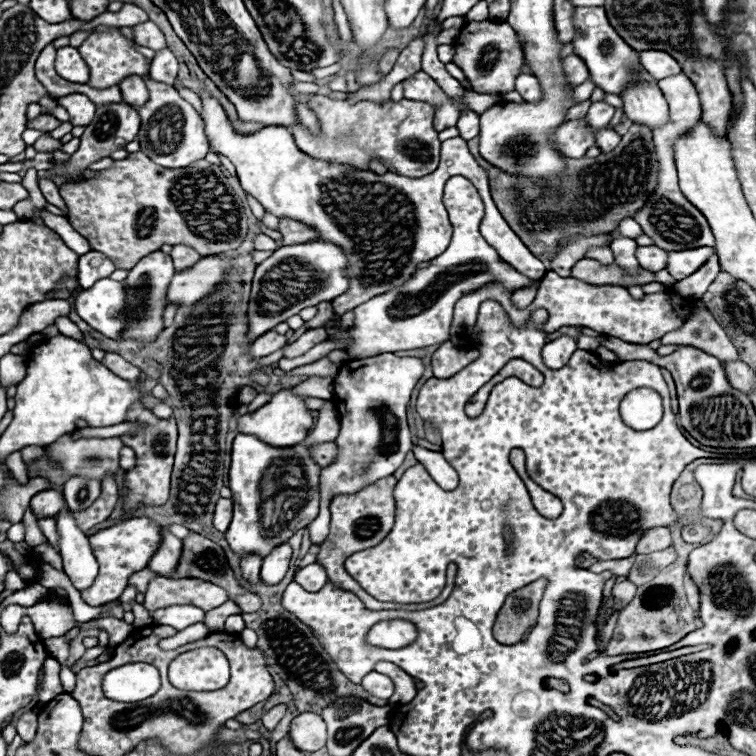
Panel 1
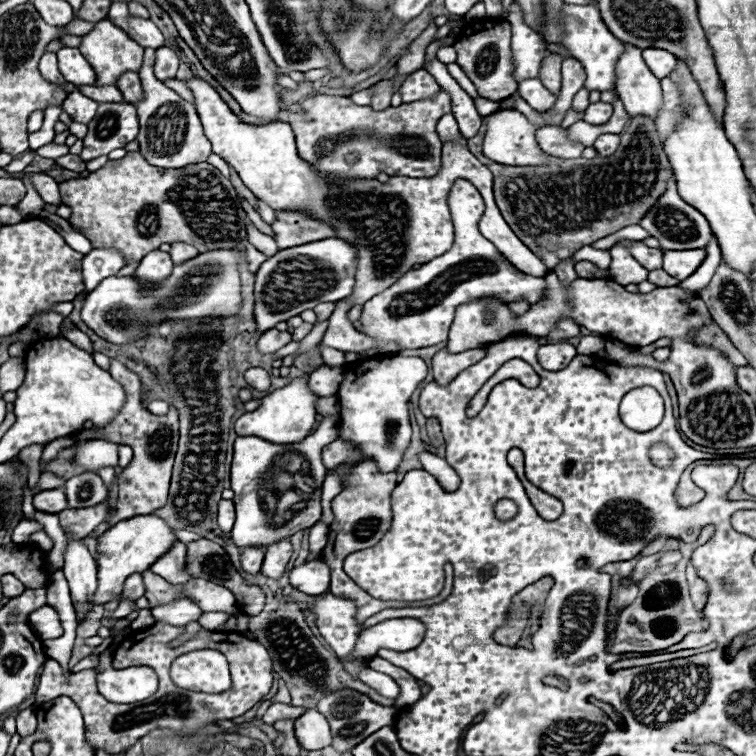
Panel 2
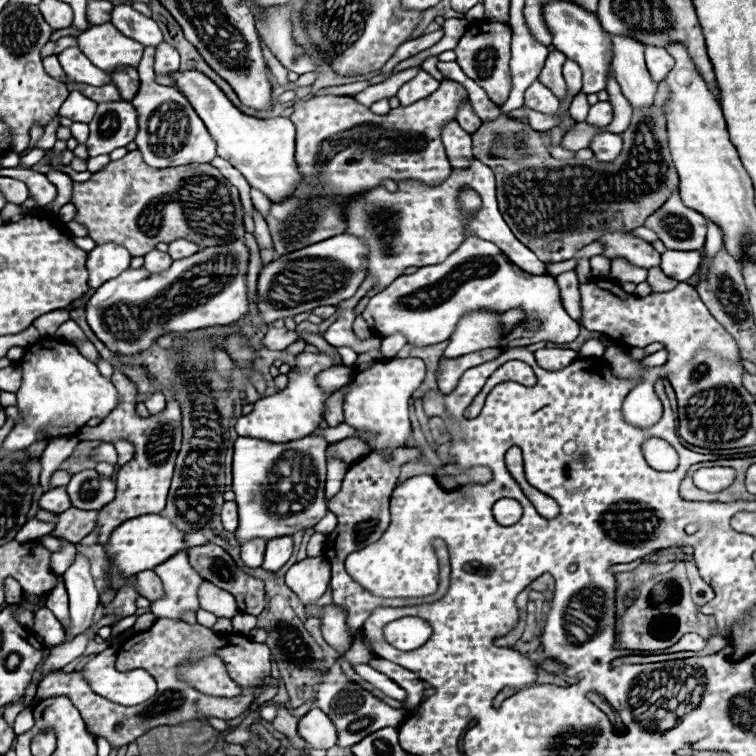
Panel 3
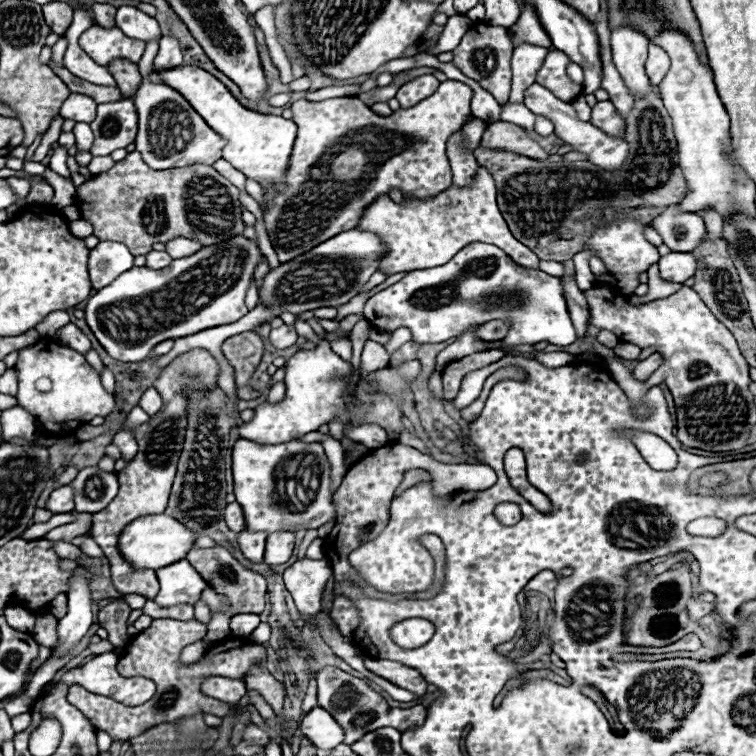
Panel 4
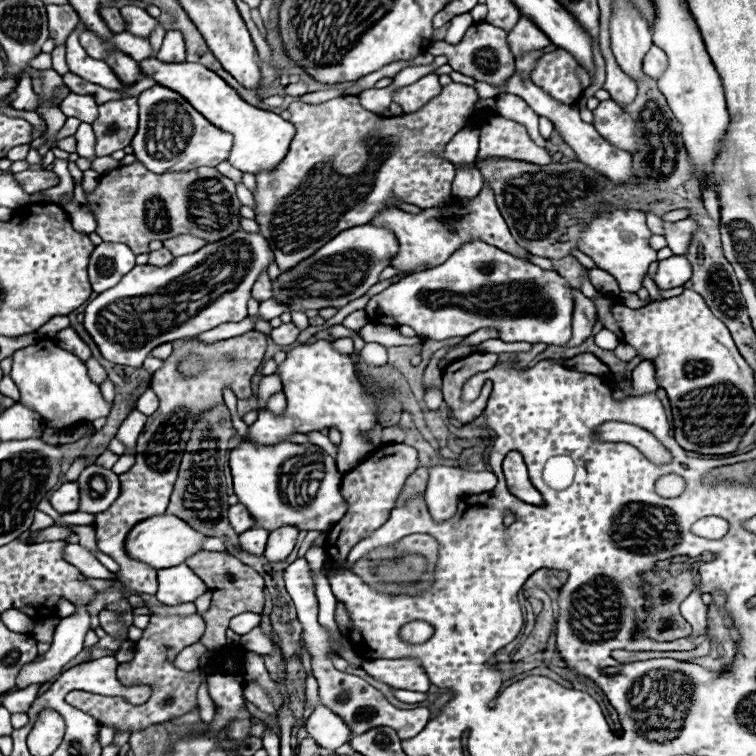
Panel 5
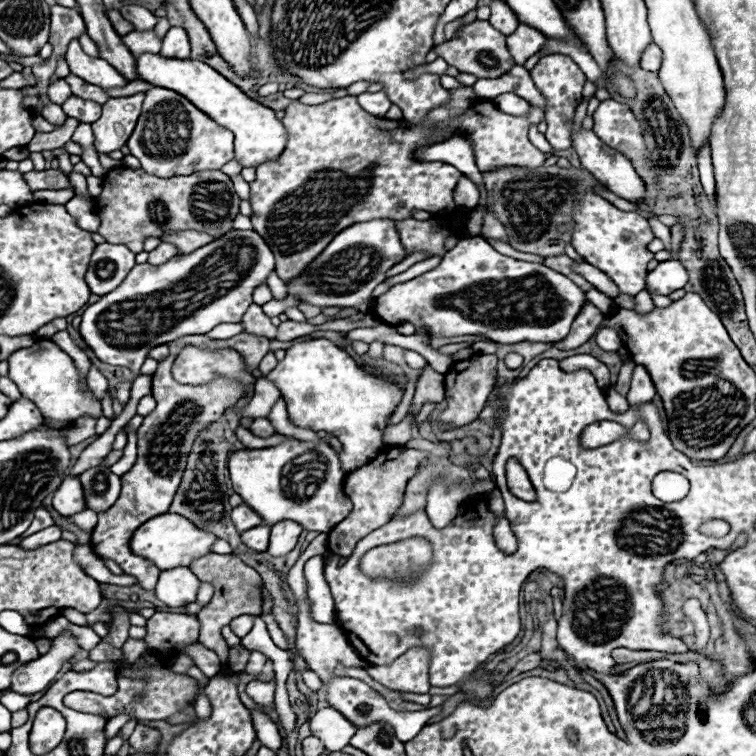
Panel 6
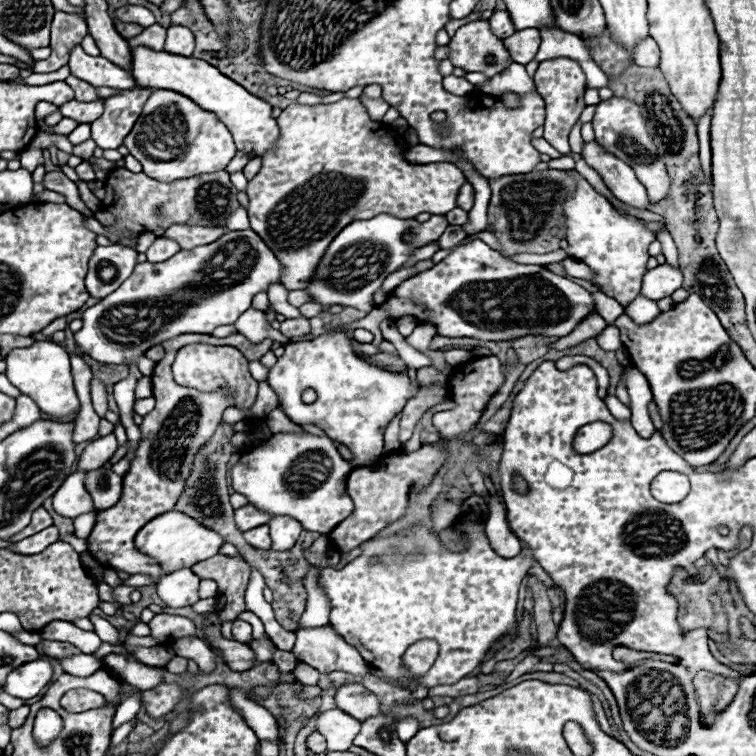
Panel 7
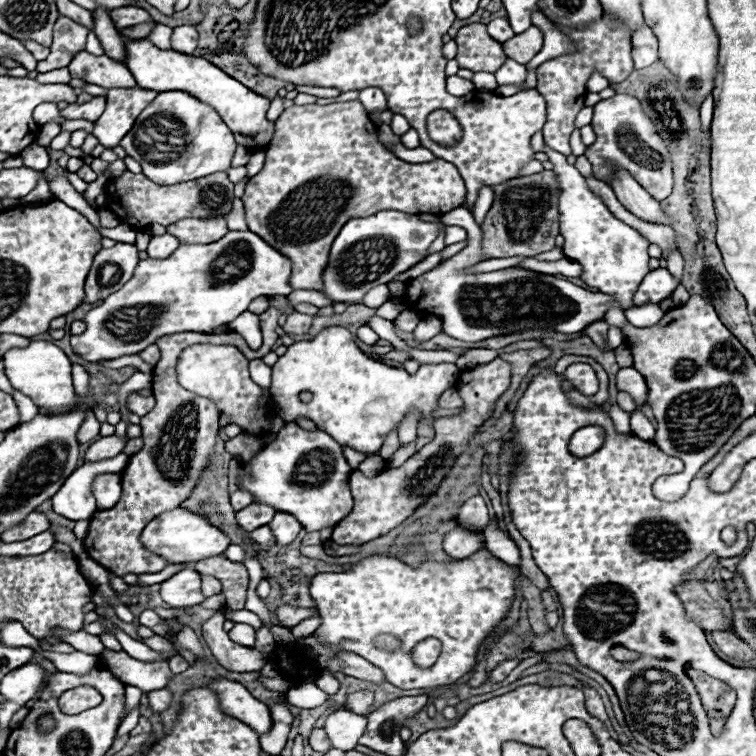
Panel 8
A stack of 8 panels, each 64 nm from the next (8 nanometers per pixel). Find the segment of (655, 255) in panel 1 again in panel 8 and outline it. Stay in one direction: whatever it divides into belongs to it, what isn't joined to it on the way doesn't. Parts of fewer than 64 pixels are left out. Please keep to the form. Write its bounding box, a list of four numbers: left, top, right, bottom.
[544,144,650,306]

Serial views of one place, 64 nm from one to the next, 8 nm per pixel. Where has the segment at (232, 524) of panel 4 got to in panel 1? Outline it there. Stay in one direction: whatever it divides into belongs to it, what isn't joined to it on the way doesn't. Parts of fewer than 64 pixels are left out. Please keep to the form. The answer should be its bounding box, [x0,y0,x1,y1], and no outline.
[214,498,232,532]

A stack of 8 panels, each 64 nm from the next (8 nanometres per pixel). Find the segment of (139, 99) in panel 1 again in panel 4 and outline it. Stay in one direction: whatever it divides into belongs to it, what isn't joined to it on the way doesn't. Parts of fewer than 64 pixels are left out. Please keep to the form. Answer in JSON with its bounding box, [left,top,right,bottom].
[108,60,142,98]

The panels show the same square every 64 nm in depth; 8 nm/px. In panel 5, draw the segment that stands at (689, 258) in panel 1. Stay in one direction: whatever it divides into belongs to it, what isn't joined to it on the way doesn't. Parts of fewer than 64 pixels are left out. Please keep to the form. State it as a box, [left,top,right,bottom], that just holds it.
[654,256,692,288]

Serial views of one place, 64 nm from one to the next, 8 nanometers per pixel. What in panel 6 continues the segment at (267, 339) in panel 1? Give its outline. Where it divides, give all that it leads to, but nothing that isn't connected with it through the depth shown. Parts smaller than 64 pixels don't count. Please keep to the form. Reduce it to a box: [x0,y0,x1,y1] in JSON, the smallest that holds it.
[276,320,314,342]

